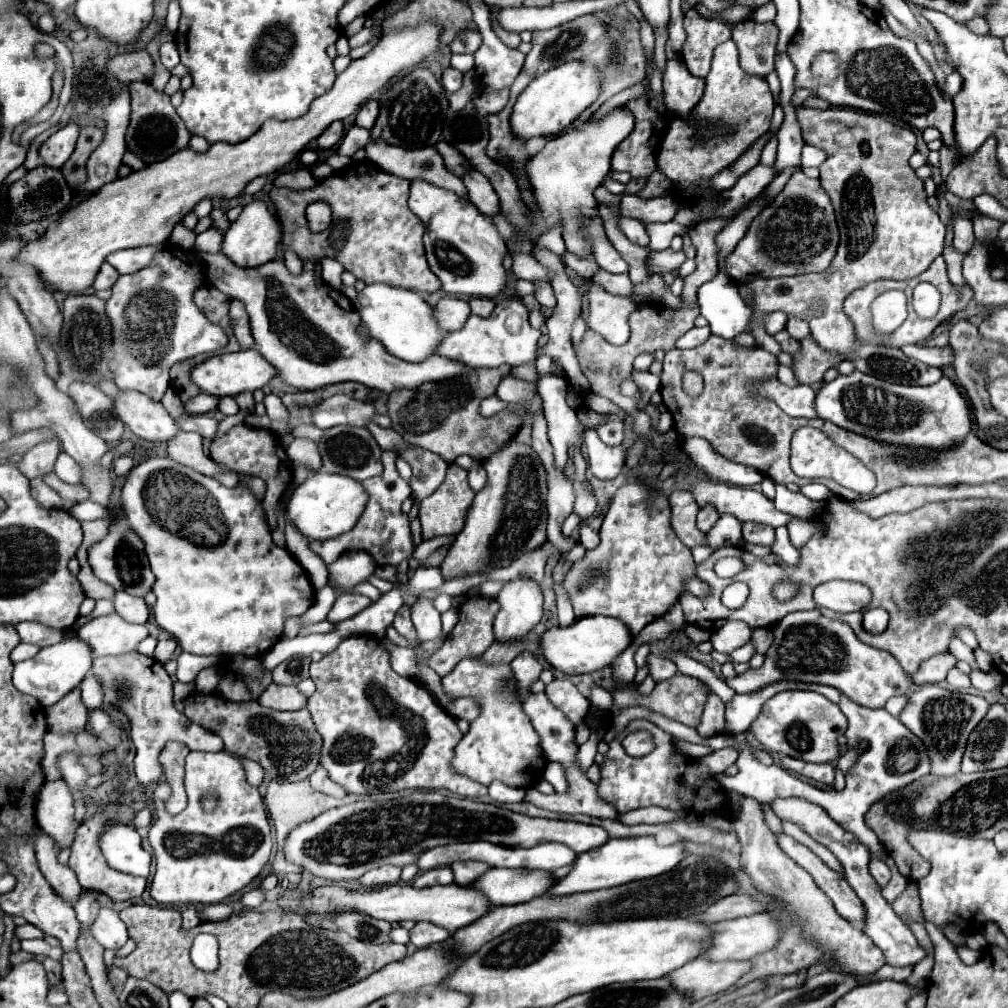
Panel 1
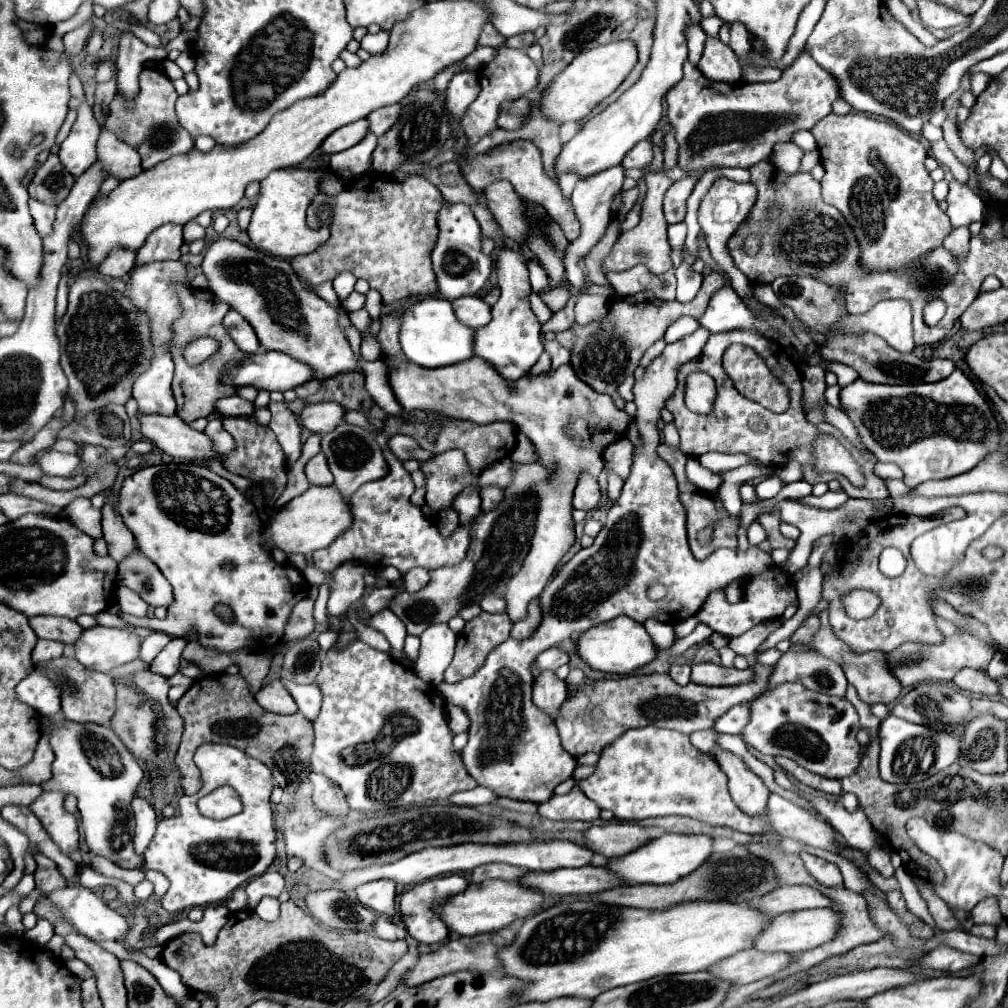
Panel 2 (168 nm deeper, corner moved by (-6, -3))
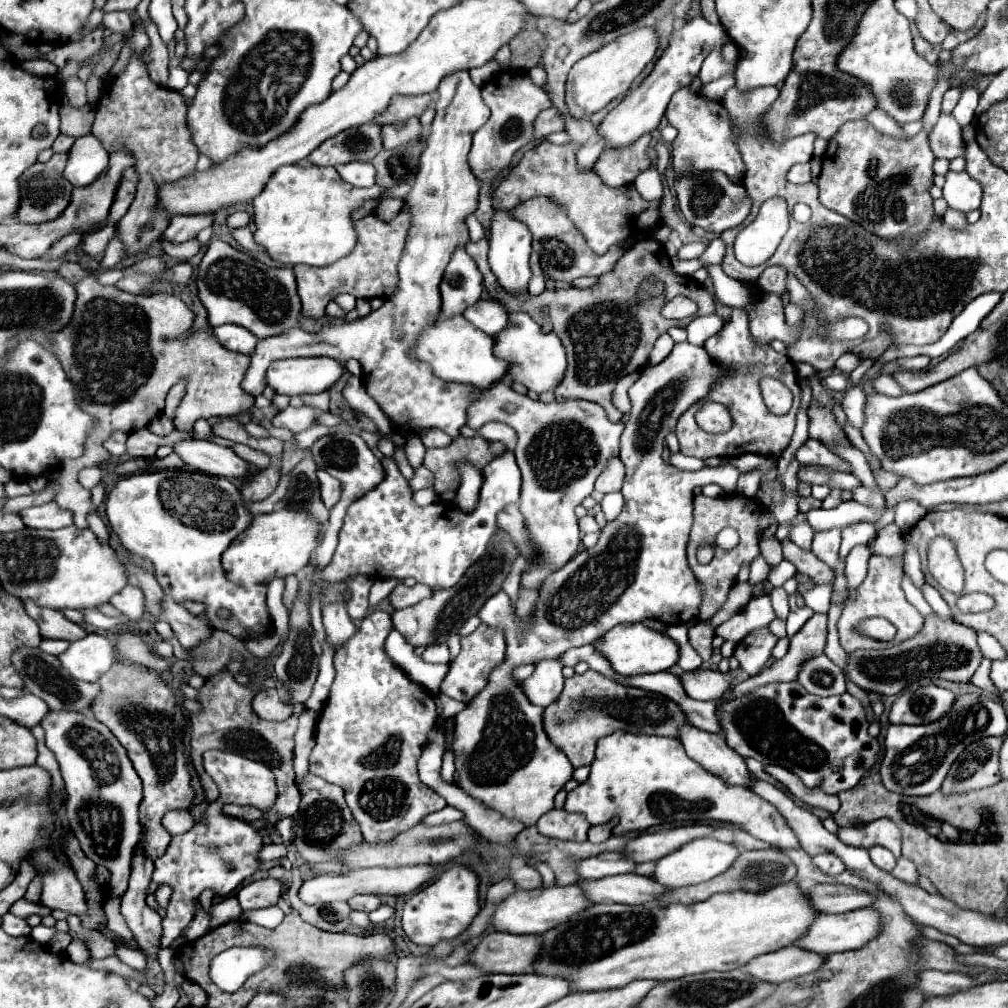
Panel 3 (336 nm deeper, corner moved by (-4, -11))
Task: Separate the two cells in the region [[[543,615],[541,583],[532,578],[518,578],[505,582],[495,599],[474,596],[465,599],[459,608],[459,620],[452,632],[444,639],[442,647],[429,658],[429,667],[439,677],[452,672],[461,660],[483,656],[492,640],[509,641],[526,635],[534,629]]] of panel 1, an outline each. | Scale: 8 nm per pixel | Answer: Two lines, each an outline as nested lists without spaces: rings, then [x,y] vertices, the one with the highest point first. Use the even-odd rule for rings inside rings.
[[[518,578],[505,582],[500,593],[495,598],[499,605],[498,615],[494,619],[492,627],[493,640],[509,641],[526,635],[530,629],[534,629],[543,615],[543,594],[541,583],[532,578]]]
[[[474,596],[465,599],[459,608],[459,620],[452,632],[444,639],[442,647],[434,651],[429,658],[429,667],[436,672],[439,677],[444,677],[452,672],[461,660],[470,657],[483,656],[484,652],[491,646],[493,640],[492,627],[494,619],[498,615],[499,605],[495,599],[488,597]]]

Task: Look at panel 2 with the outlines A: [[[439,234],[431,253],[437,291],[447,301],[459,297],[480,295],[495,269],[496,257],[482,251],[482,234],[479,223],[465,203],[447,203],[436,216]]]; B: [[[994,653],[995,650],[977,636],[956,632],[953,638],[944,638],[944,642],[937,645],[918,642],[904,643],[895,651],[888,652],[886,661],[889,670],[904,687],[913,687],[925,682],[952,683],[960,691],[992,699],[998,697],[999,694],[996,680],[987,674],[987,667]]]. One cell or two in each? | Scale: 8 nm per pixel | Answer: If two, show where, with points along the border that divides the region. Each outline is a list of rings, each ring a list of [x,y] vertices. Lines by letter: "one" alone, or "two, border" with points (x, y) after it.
A: one
B: two, border (986, 672), (978, 667), (965, 666), (952, 678), (952, 682)

